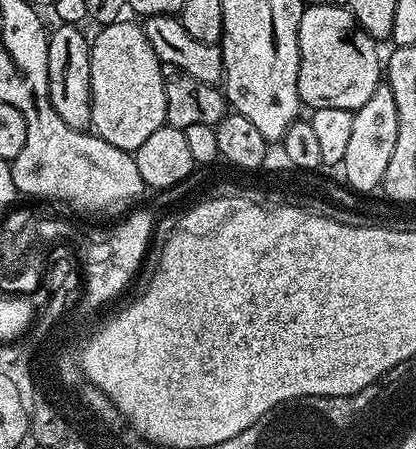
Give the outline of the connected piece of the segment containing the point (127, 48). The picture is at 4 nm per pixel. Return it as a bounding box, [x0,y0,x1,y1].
[89,19,167,151]

